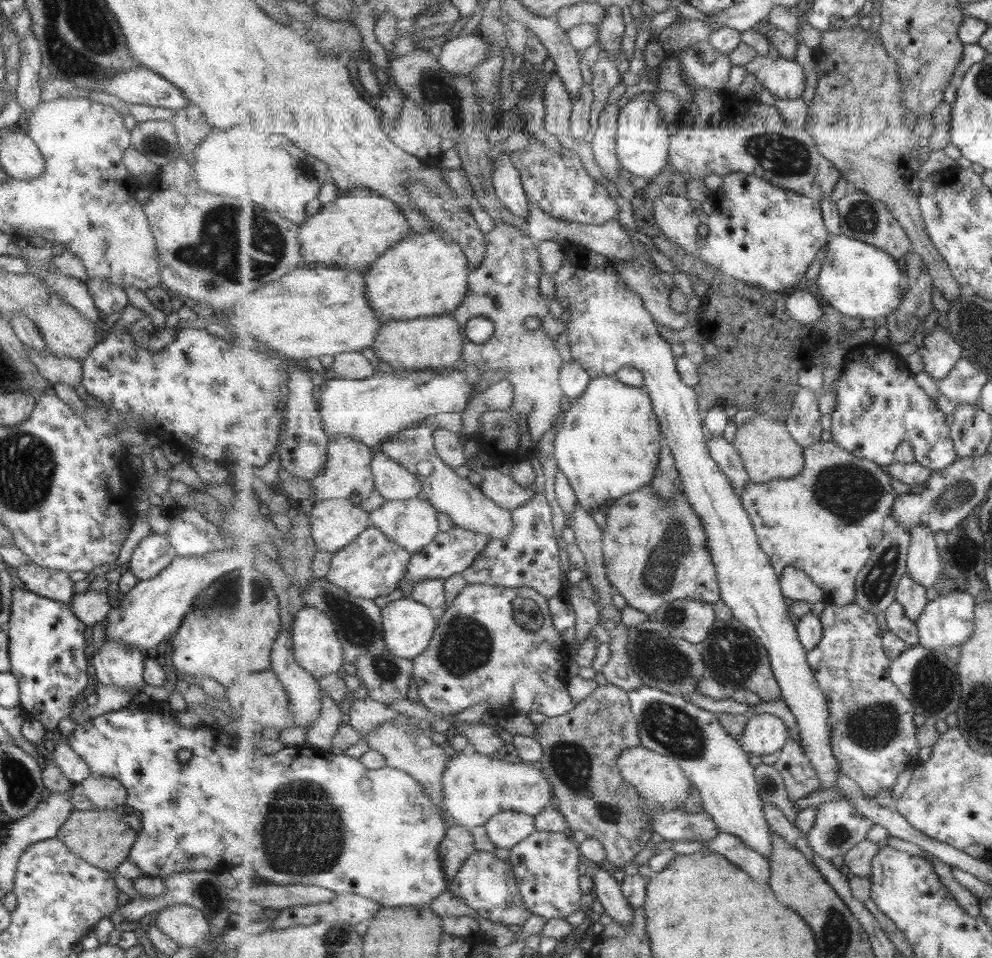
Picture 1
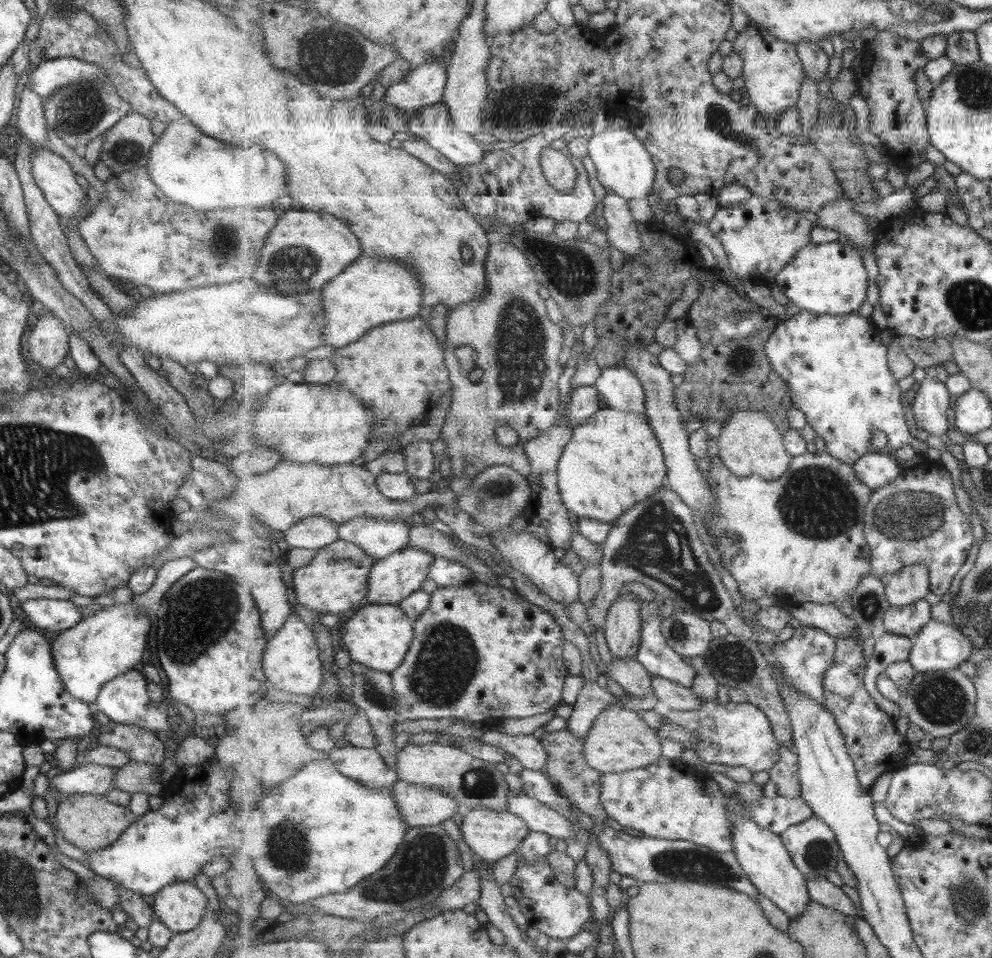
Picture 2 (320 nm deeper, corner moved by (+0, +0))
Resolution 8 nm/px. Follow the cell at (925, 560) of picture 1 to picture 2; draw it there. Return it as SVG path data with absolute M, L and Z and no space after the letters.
M926 564L907 566L887 577L886 595L891 606L903 606L924 599L930 593L930 576Z

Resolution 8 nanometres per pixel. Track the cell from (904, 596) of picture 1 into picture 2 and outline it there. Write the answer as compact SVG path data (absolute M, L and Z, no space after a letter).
M921 599L903 606L891 606L884 616L884 629L914 639L931 620L931 605Z

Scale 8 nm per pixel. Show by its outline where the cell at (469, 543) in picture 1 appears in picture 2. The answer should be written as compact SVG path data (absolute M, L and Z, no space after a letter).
M407 546L404 550L399 550L378 559L370 572L369 596L365 600L366 604L394 604L397 605L422 588L422 584L429 580L427 571L436 556L433 552L422 548L411 548Z

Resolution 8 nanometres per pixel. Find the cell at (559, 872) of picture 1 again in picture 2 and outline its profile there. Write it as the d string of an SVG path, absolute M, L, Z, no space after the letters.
M522 856L517 857L517 869L513 873L510 881L510 886L513 890L513 896L522 905L523 914L530 919L530 926L538 928L541 932L547 934L551 938L559 938L563 942L567 942L569 939L574 938L579 934L583 928L583 924L589 921L593 917L593 908L590 905L590 898L588 895L583 894L576 887L569 887L565 884L561 884L551 868L548 857L530 862Z

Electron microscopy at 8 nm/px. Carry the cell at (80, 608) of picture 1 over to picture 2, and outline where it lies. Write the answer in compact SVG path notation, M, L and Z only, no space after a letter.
M67 599L24 600L18 606L23 612L23 624L48 636L71 628L82 619L77 606Z

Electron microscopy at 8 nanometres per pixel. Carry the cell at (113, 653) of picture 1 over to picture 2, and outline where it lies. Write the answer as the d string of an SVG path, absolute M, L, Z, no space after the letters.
M126 671L119 676L109 680L97 694L95 704L98 711L103 713L110 722L135 725L143 730L153 731L162 735L168 730L168 719L166 716L166 705L164 703L155 703L149 699L146 684L147 680L141 672Z

